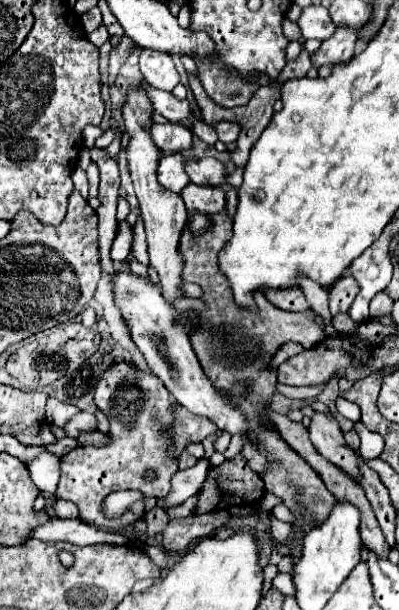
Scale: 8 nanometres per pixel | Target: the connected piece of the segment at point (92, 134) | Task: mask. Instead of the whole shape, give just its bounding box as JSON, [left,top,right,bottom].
[82,124,103,146]

